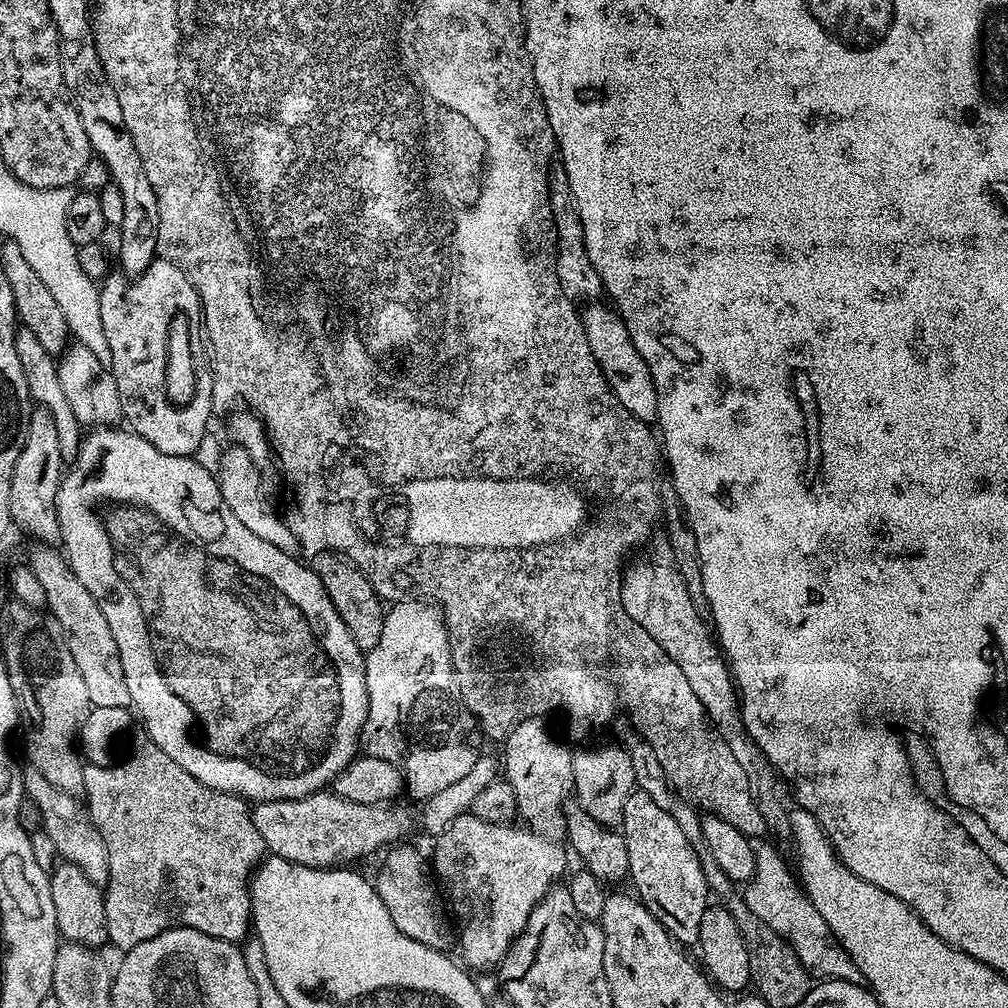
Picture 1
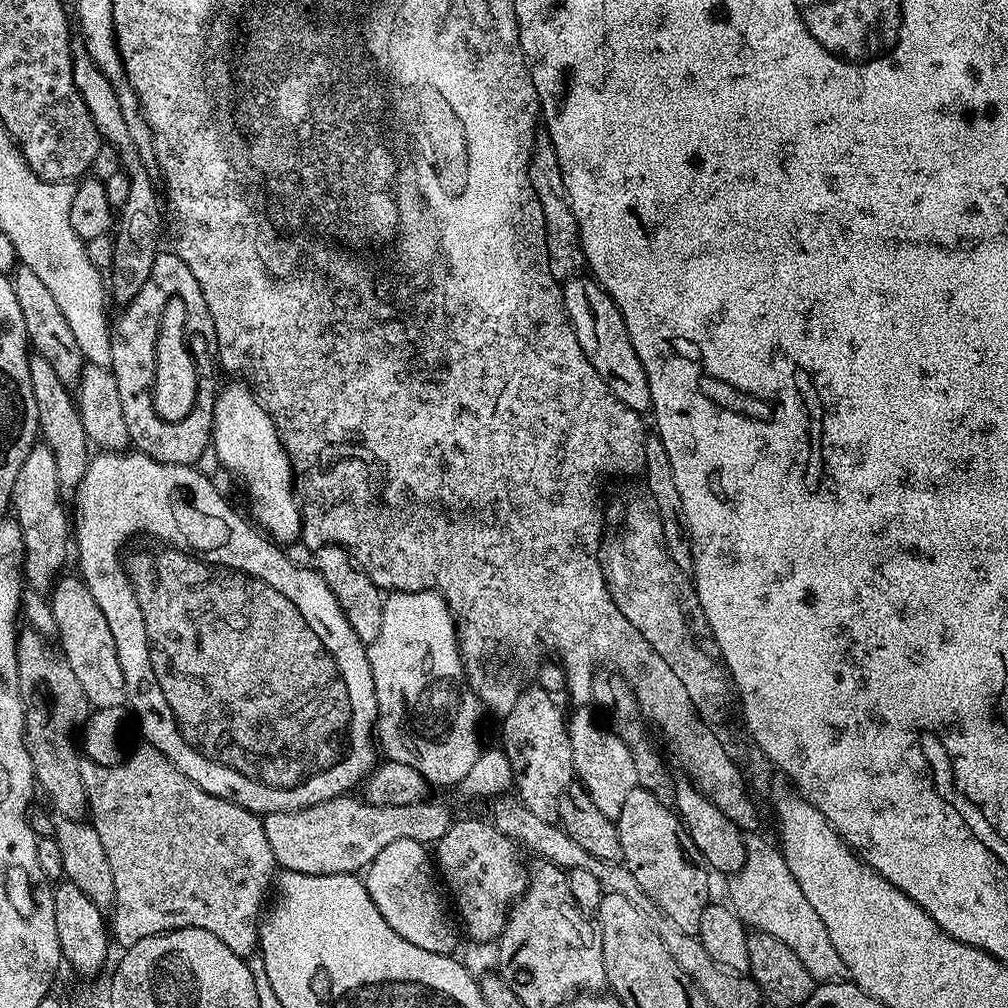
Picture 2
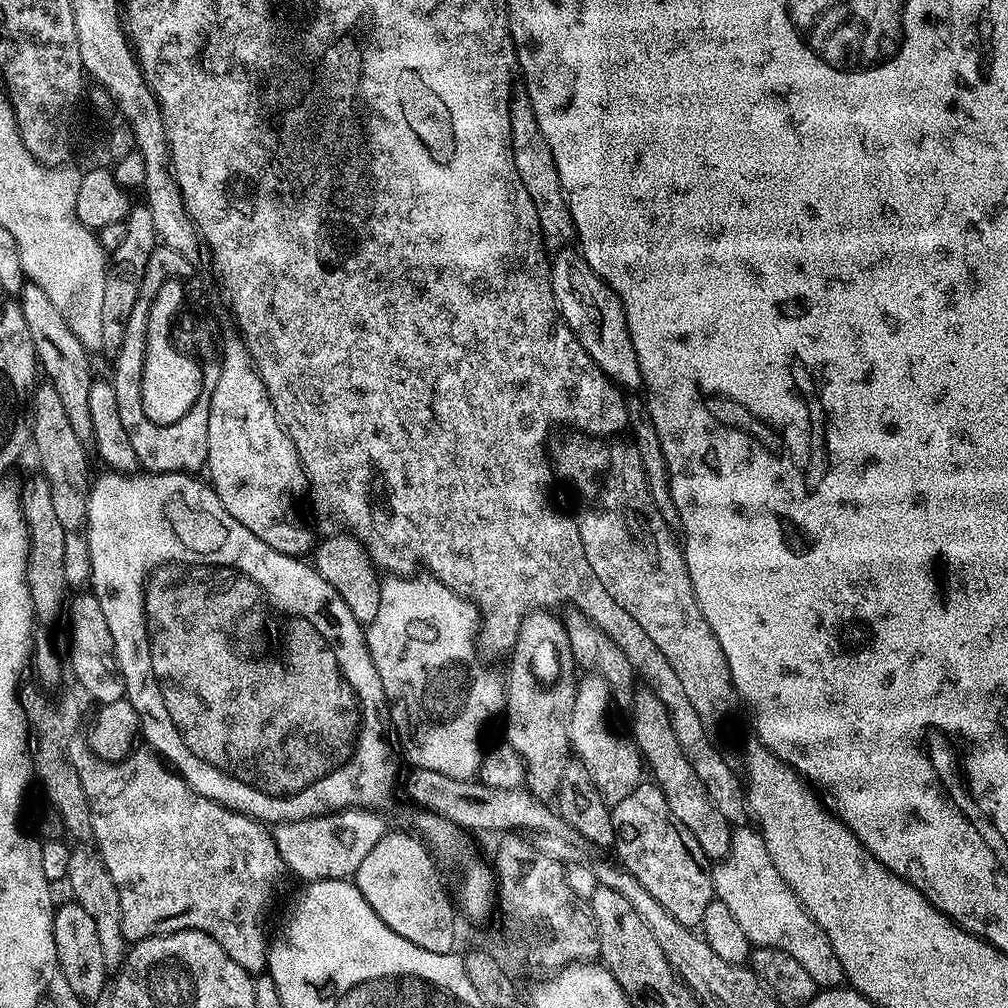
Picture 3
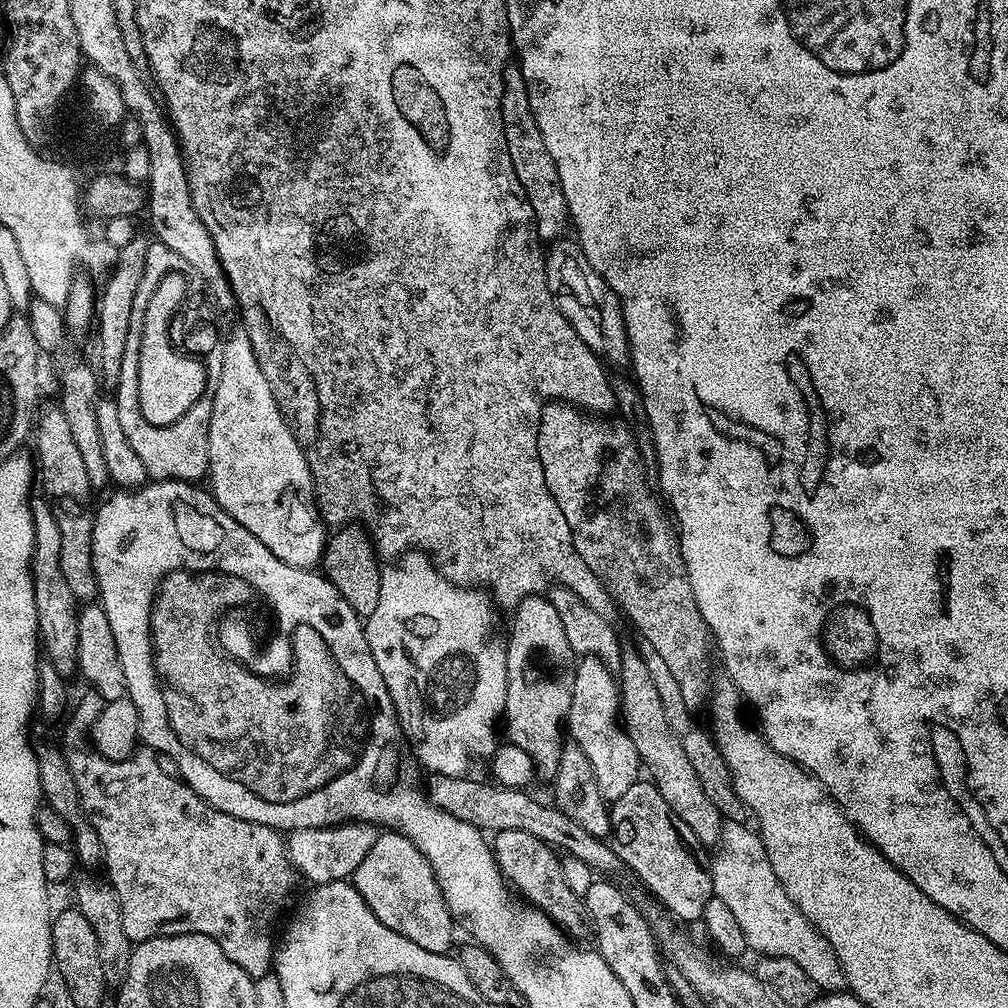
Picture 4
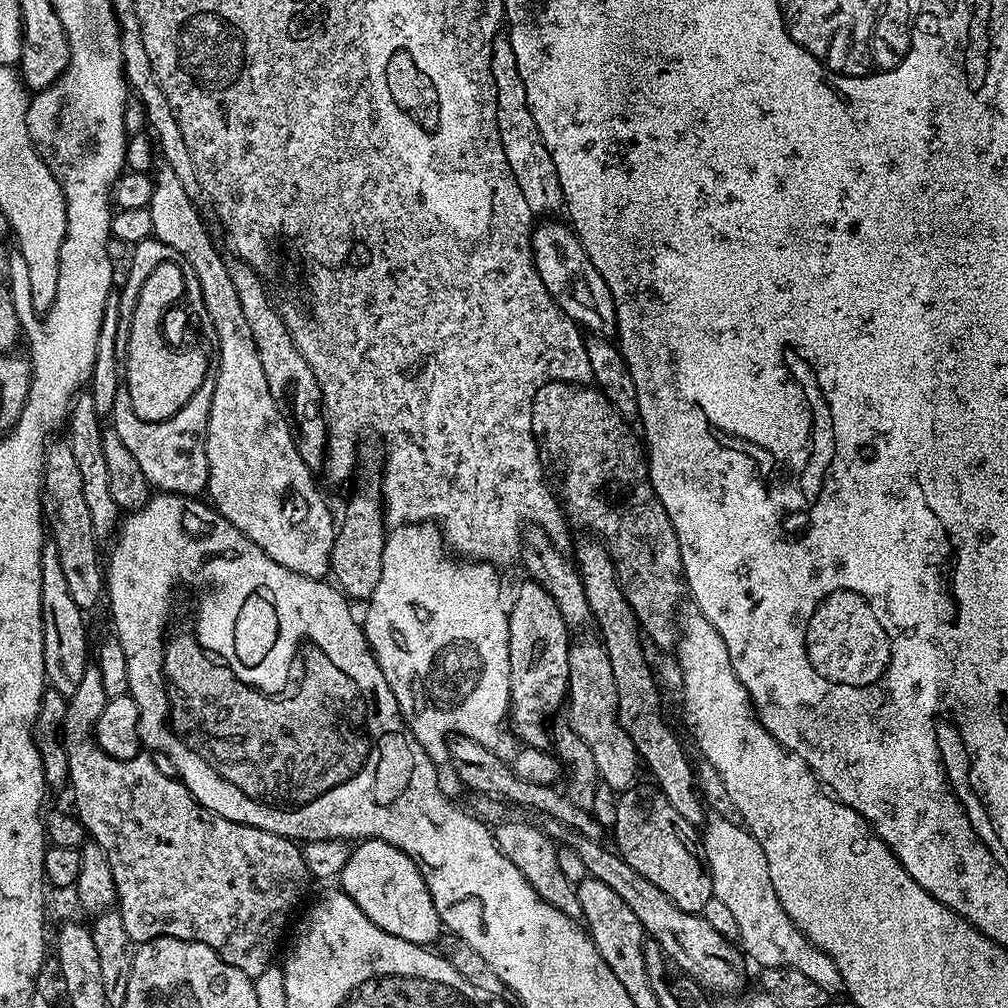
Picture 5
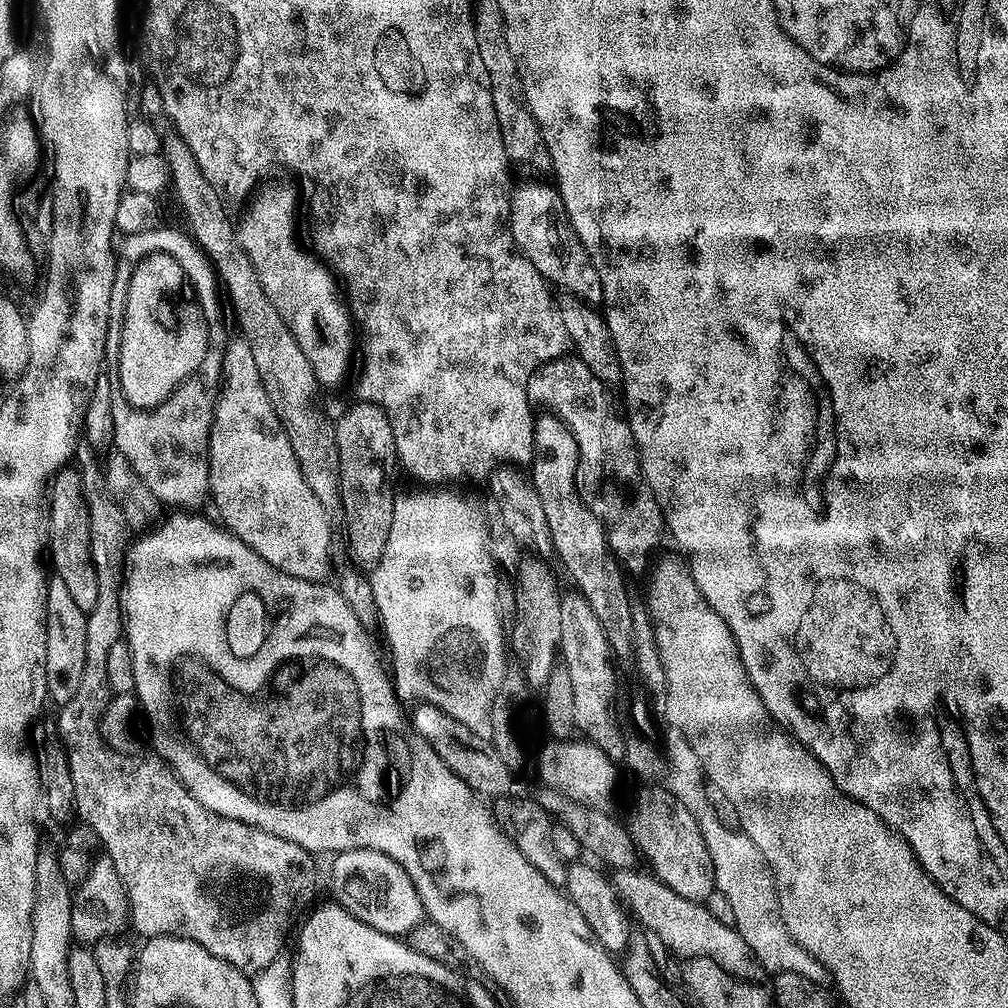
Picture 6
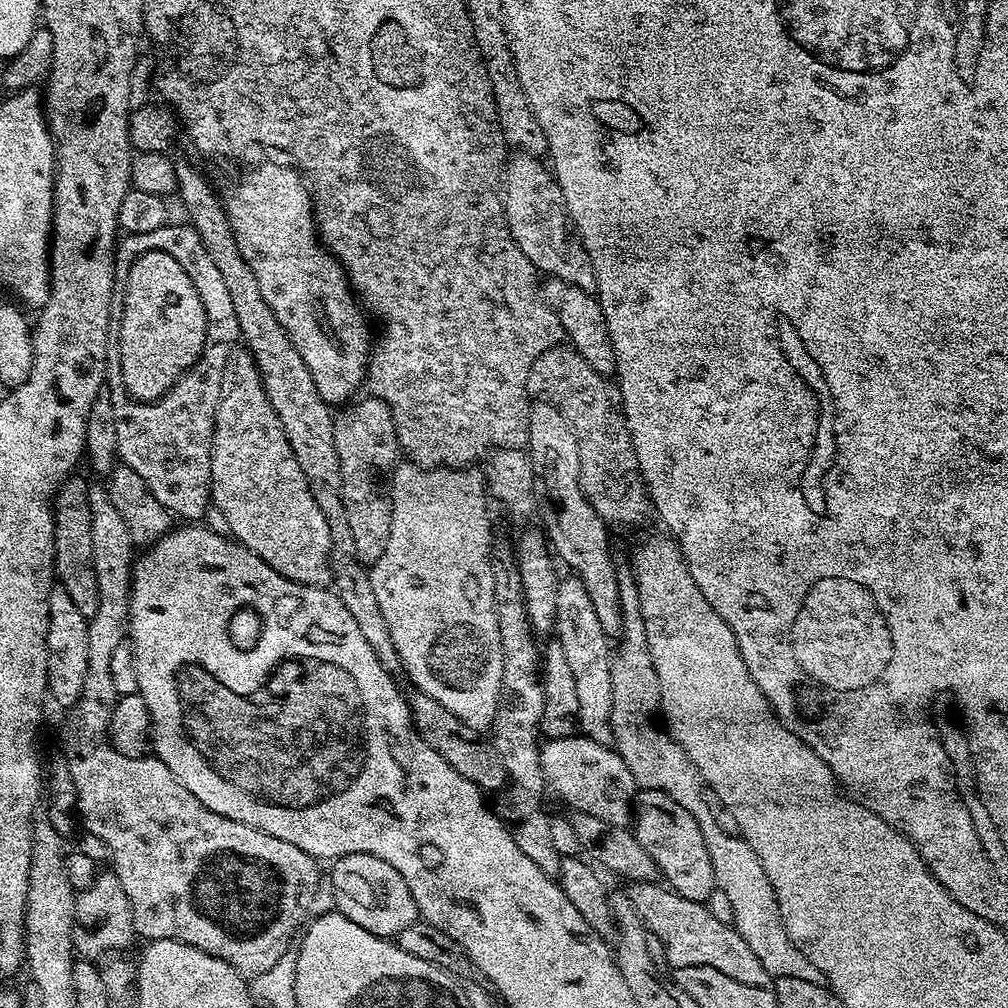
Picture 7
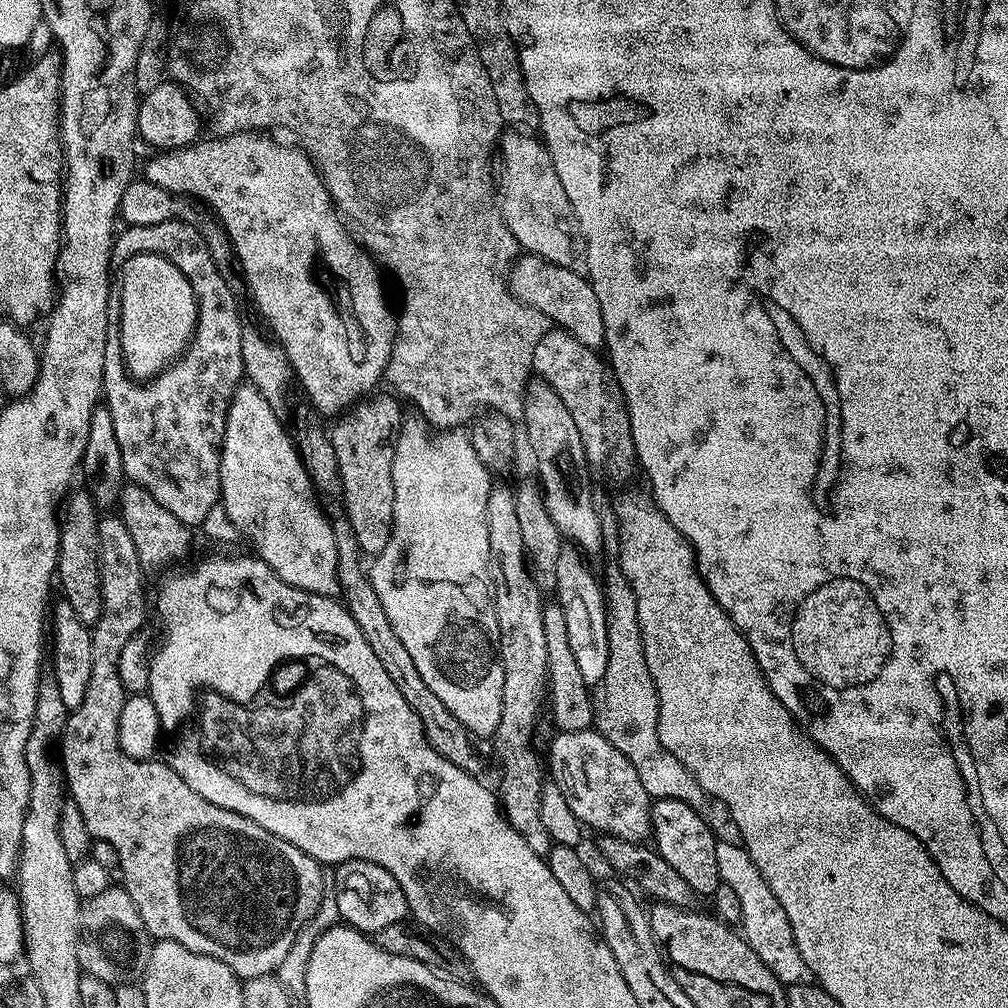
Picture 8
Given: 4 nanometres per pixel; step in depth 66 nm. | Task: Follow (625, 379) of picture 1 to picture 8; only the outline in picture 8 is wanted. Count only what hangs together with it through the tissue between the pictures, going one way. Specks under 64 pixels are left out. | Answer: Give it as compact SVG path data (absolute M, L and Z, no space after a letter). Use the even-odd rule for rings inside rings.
M505 131L498 145L498 164L504 167L498 172L498 203L517 245L525 253L540 256L546 262L554 262L566 270L587 273L582 240L576 233L576 215L570 206L570 198L566 198L566 190L562 190L558 170L554 170L546 145L535 135Z

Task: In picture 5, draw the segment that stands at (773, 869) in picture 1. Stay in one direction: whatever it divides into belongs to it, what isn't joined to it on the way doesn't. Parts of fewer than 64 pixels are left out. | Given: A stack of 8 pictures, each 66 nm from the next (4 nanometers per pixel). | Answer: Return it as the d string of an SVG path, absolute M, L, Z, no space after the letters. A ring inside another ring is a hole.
M709 815L702 825L704 859L708 862L712 879L712 894L731 910L738 922L739 943L753 965L765 968L793 968L802 970L806 978L818 982L829 994L844 992L842 974L834 966L832 957L818 950L798 930L798 926L782 910L778 894L774 894L774 882L770 882L770 866L766 866L766 854L747 828L735 819Z

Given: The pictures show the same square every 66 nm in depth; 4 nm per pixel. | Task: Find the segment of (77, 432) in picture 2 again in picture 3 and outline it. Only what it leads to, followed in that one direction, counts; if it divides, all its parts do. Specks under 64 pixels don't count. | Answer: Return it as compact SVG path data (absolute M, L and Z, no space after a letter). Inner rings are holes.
M47 382L37 383L32 393L32 444L34 452L40 455L42 474L48 480L50 494L54 498L54 511L58 514L58 522L62 522L62 530L66 534L66 555L63 565L66 569L66 582L73 589L80 590L91 581L90 550L88 538L84 531L88 523L86 518L86 502L90 487L88 476L88 452L85 441L74 434L74 426L70 426L70 417L62 403L58 390Z

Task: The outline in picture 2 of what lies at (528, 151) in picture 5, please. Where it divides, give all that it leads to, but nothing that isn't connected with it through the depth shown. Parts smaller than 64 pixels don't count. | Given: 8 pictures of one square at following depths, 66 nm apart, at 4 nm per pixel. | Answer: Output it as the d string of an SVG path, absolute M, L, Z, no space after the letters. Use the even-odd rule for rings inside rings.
M537 135L536 141L532 143L532 157L528 163L528 177L530 178L530 186L542 206L550 270L556 280L563 282L577 275L585 267L584 251L580 245L578 222L574 218L562 182L562 170L558 166L558 154L547 135Z

